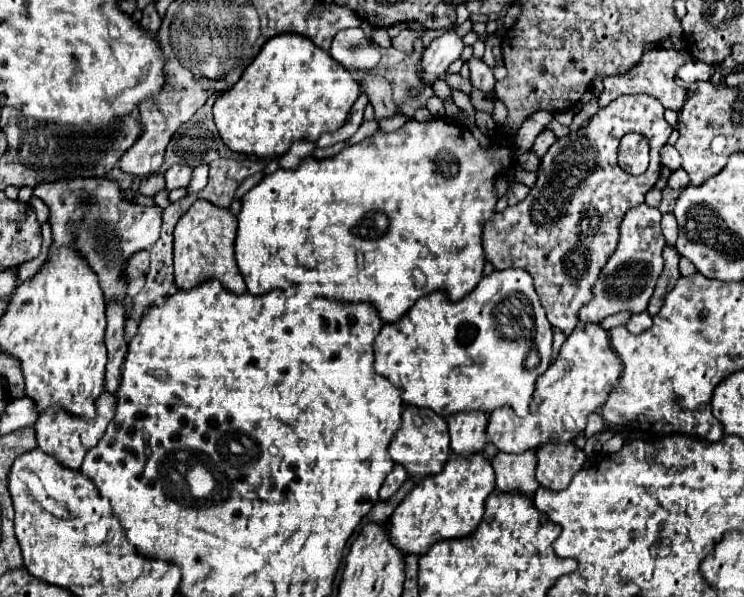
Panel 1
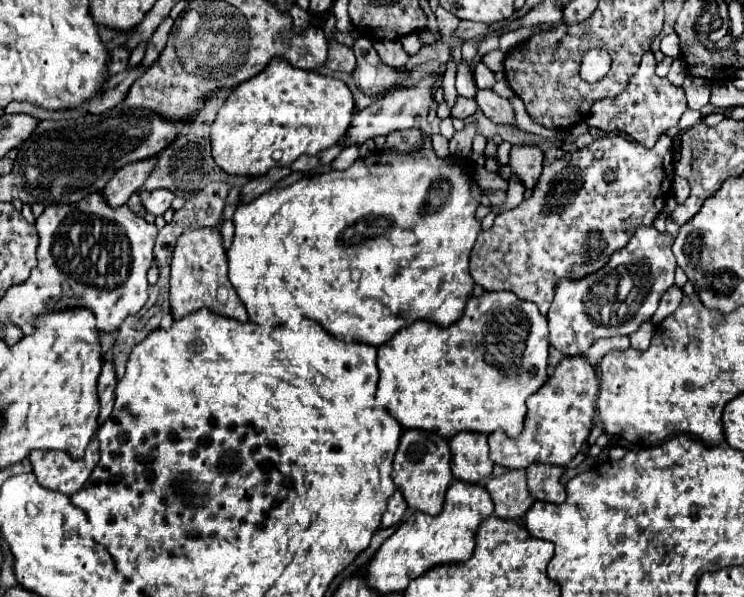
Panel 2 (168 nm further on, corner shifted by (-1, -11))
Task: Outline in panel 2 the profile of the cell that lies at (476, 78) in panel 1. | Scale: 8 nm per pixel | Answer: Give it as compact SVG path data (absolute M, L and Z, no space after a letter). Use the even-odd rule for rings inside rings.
M478 89L474 99L476 99L480 111L484 111L492 121L514 125L514 109L508 99L496 95L492 89L484 89L484 91Z

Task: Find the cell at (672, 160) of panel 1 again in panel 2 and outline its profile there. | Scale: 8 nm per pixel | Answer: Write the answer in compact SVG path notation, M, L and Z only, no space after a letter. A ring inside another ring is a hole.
M674 177L674 187L672 189L674 189L674 197L676 197L678 203L682 203L688 197L688 193L690 193L688 181L684 177Z

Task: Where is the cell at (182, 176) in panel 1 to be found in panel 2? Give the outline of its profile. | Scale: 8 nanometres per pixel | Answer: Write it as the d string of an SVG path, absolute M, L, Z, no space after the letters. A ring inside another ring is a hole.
M156 189L156 191L150 193L150 199L144 201L144 207L146 207L146 211L152 213L152 215L164 215L164 213L170 209L174 197L176 197L176 195L172 195L172 191Z

